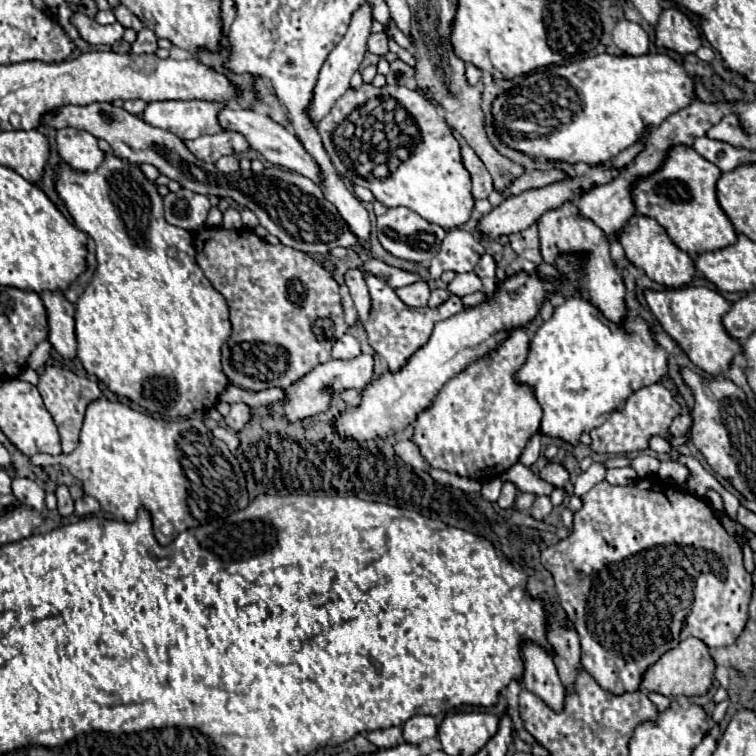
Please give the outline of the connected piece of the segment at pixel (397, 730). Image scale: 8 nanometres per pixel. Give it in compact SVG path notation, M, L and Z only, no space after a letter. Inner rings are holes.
M389 727L389 729L379 729L379 731L371 731L367 733L367 739L379 747L379 749L385 749L385 747L393 747L399 743L401 739L401 727Z

